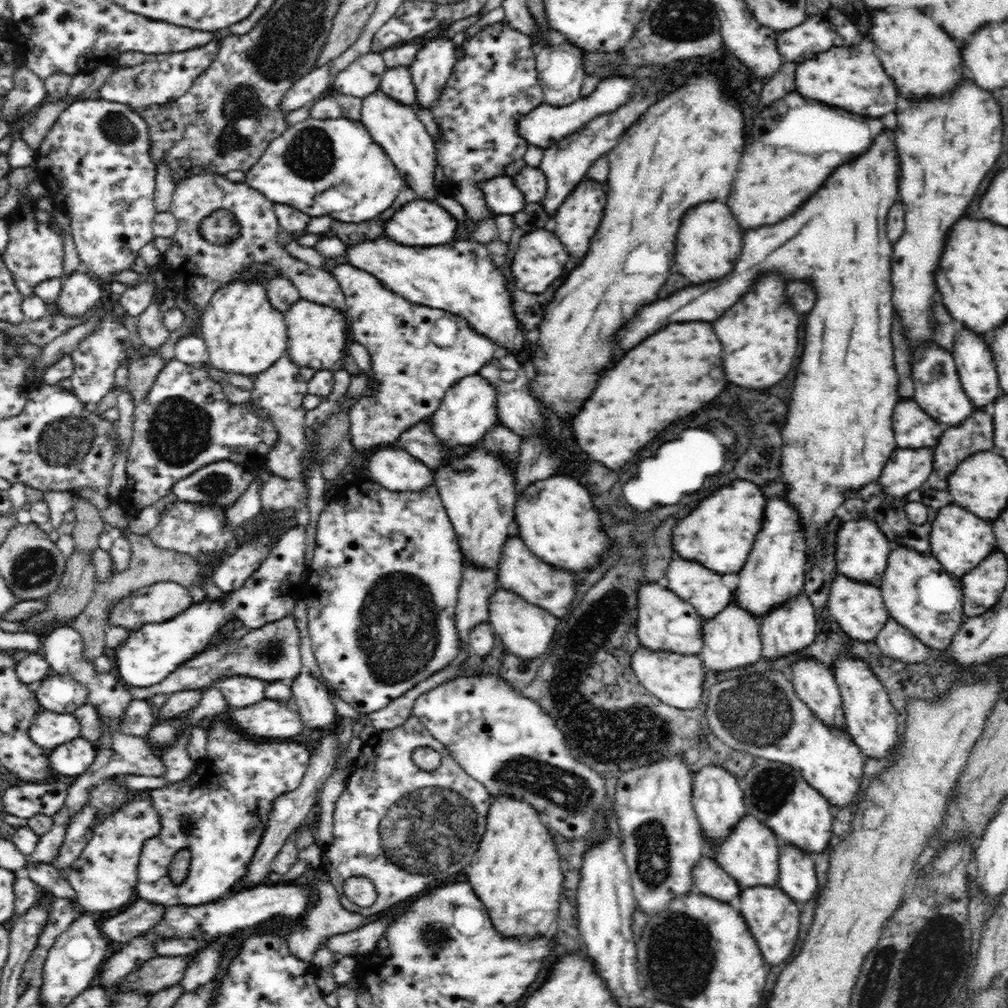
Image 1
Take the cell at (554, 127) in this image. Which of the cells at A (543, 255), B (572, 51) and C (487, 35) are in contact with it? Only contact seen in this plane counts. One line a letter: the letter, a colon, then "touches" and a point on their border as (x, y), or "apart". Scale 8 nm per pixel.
A: apart
B: touches (562, 106)
C: touches (519, 121)

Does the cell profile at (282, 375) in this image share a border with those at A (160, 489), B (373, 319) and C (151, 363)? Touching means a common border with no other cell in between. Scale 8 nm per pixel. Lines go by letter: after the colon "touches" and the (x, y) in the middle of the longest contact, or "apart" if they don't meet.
A: touches (278, 434)
B: apart
C: apart

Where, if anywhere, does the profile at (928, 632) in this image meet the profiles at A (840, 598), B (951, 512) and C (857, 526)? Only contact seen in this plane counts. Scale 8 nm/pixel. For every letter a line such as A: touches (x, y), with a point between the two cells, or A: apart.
A: touches (883, 600)
B: touches (942, 566)
C: touches (886, 566)

